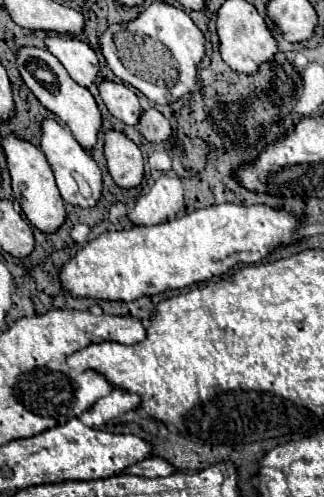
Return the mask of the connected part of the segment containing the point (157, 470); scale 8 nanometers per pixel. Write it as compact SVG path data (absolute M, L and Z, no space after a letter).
M154 456L154 458L146 458L130 468L126 468L126 474L136 474L136 476L148 476L148 478L156 478L156 476L170 476L174 474L176 468L166 462L164 458L160 456Z

